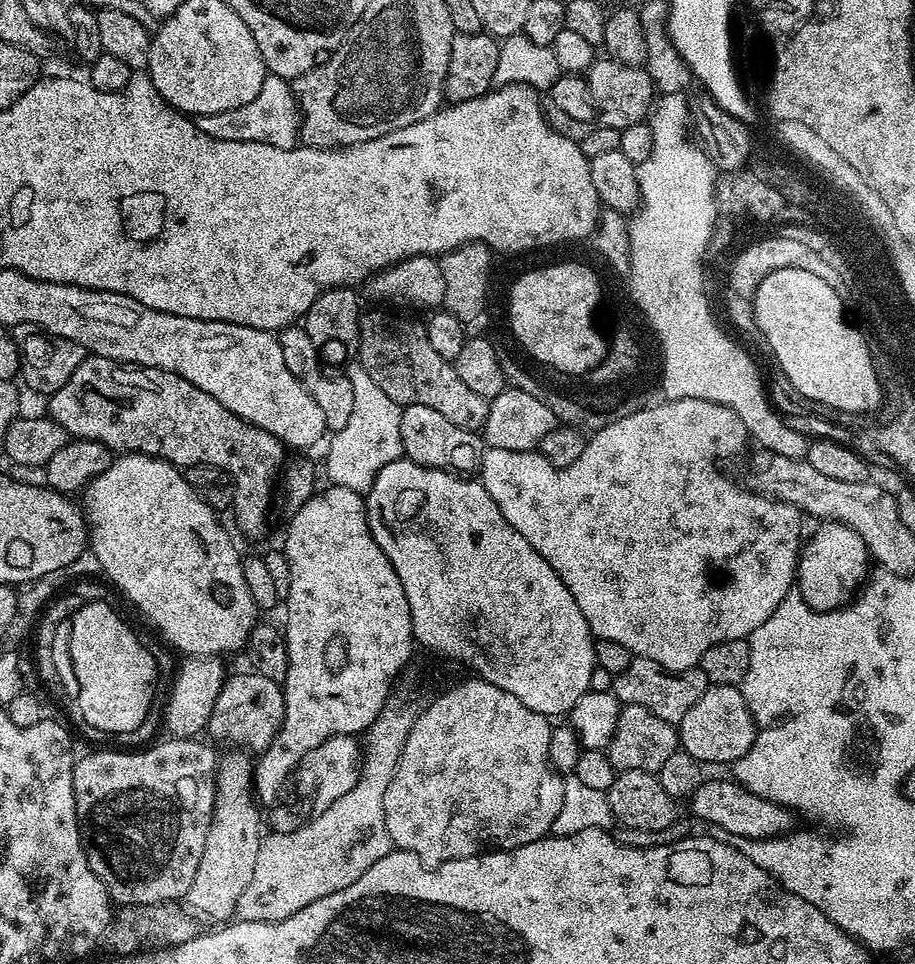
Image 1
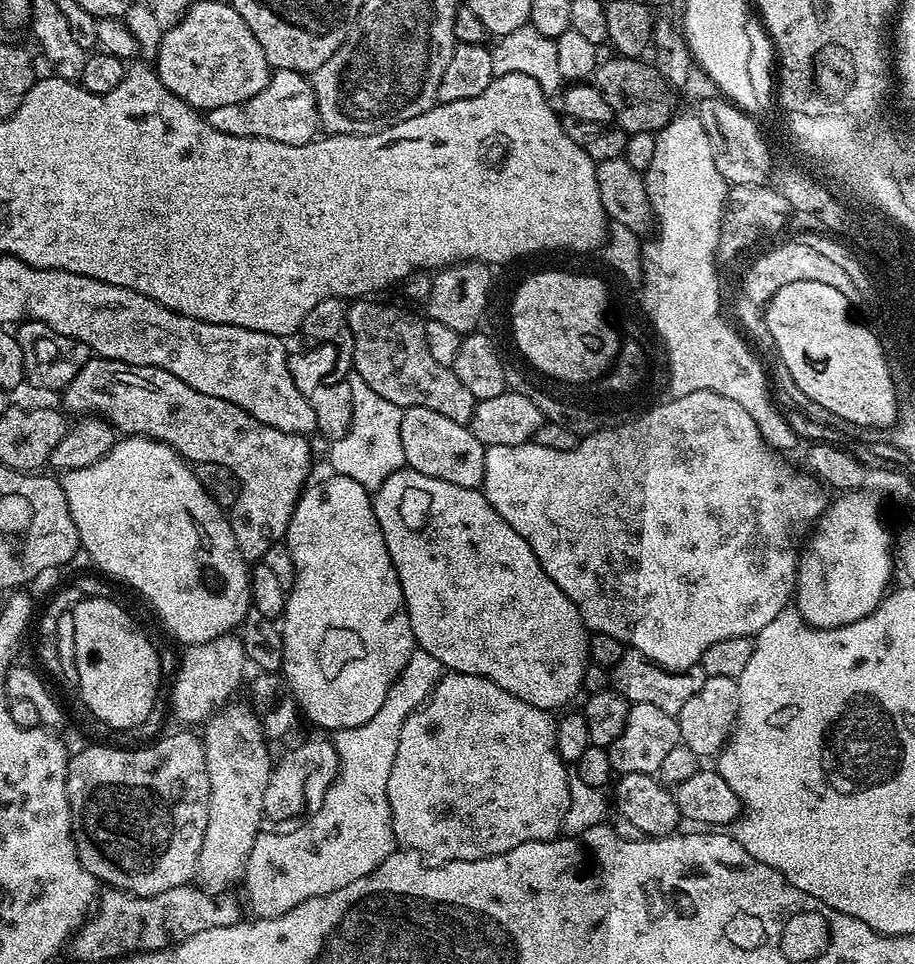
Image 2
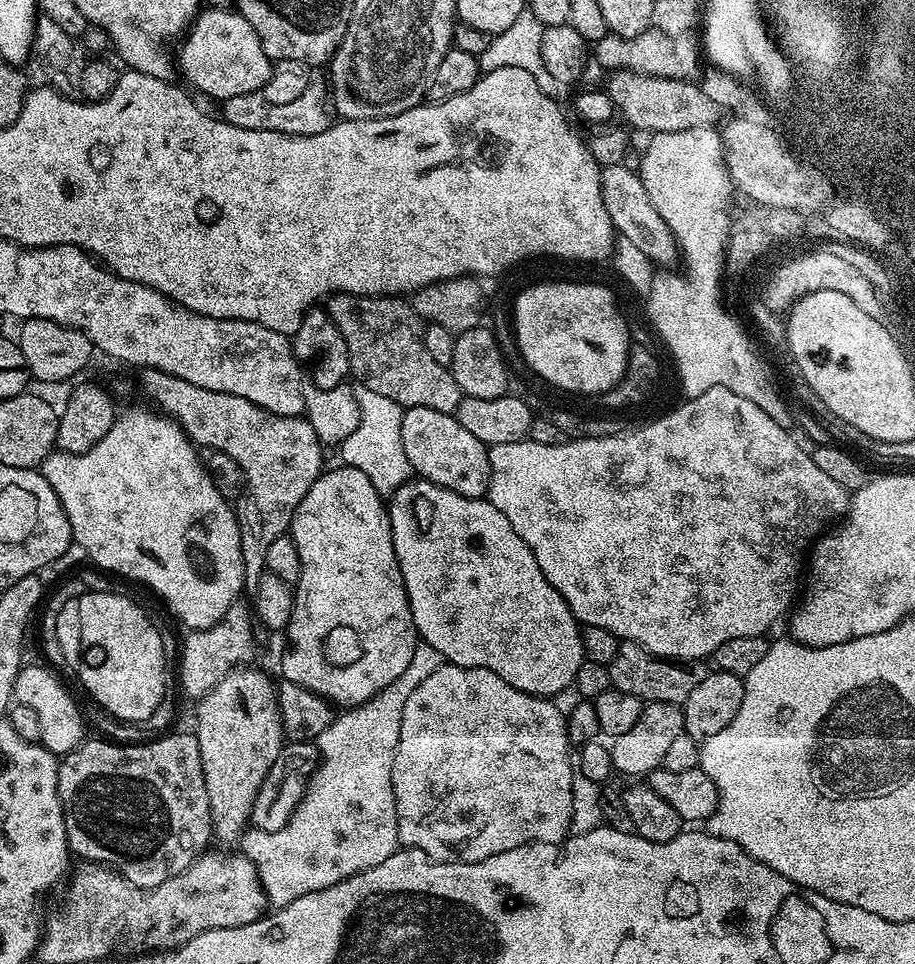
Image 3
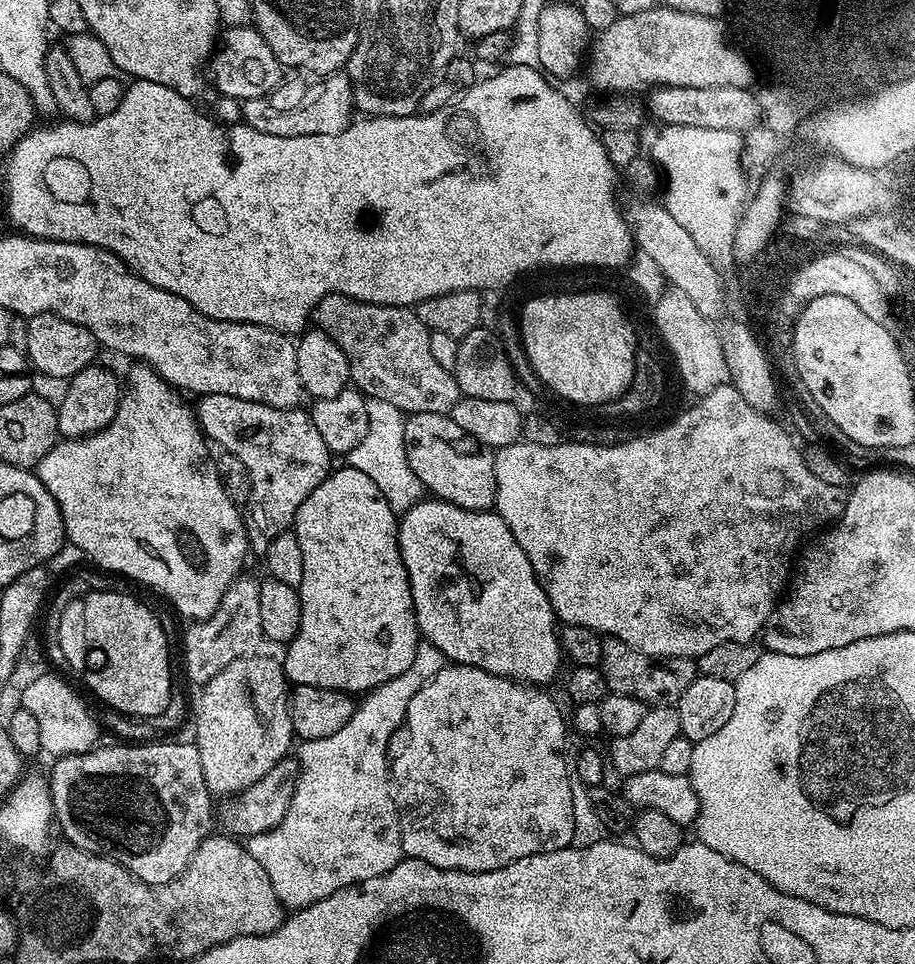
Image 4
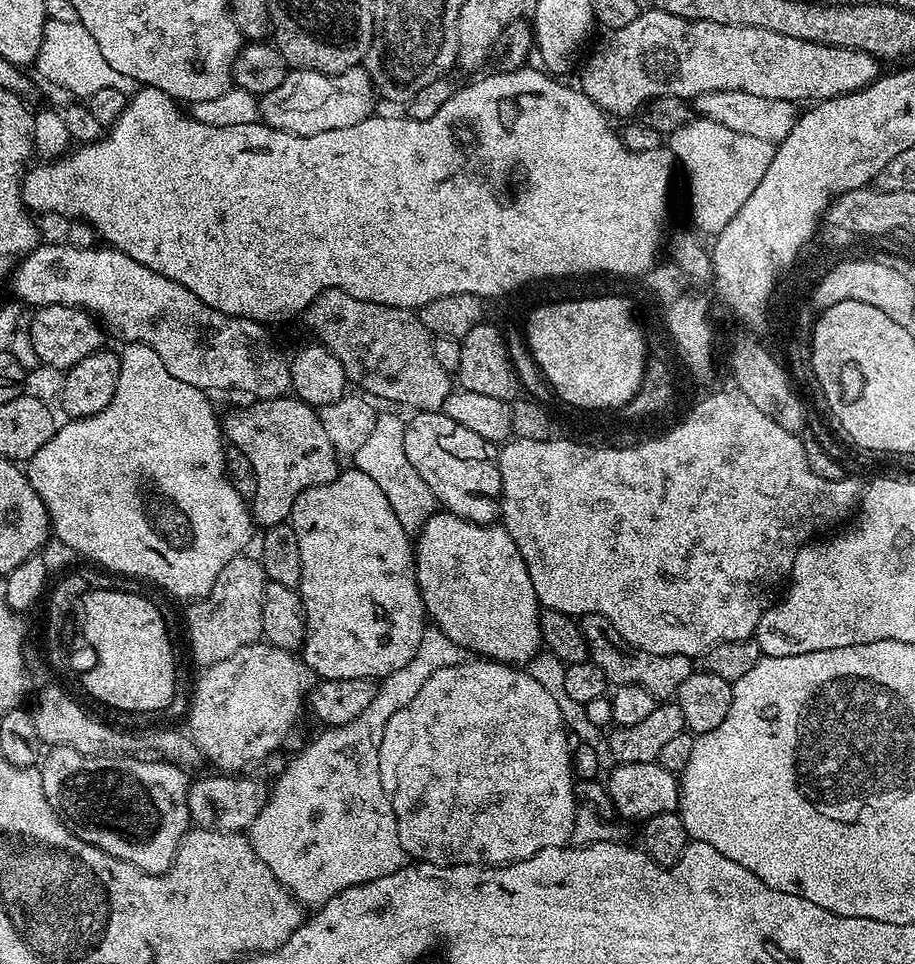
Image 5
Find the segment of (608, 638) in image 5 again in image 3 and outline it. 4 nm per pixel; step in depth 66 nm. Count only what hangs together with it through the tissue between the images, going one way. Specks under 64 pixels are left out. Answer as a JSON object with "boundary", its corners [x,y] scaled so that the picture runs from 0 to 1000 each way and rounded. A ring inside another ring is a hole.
{"boundary":[[[670,667],[667,683],[662,683],[662,691],[658,696],[668,721],[675,724],[689,724],[689,728],[697,728],[704,737],[709,734],[742,735],[767,704],[762,686],[718,687],[709,680],[703,680],[697,674],[693,674],[693,670],[675,667]]]}

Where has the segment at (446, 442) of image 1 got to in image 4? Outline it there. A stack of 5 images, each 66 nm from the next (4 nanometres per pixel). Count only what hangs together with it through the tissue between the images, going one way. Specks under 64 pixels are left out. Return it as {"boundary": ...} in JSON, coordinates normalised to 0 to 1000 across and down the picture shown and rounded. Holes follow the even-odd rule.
{"boundary":[[[452,427],[449,428],[442,437],[442,445],[444,446],[444,459],[443,463],[444,475],[448,479],[448,488],[452,488],[452,492],[457,492],[457,496],[463,502],[464,507],[475,518],[486,519],[492,521],[496,525],[502,527],[508,527],[509,529],[518,529],[519,531],[532,531],[541,524],[542,521],[542,493],[540,492],[540,479],[542,478],[539,466],[531,465],[529,462],[523,461],[517,452],[509,450],[509,446],[505,446],[505,442],[501,442],[501,438],[494,436],[493,430],[484,427]]]}

